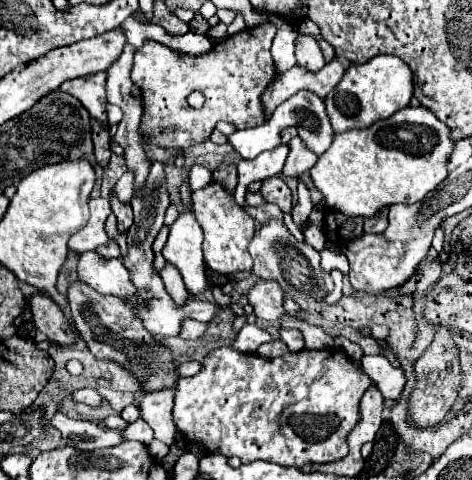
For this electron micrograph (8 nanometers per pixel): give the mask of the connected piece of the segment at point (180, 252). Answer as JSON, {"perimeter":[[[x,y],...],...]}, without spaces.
{"perimeter":[[[183,212],[169,230],[169,240],[163,248],[167,262],[175,262],[183,274],[183,282],[193,298],[201,298],[207,280],[205,280],[205,262],[203,262],[203,230],[197,224],[193,212]]]}

